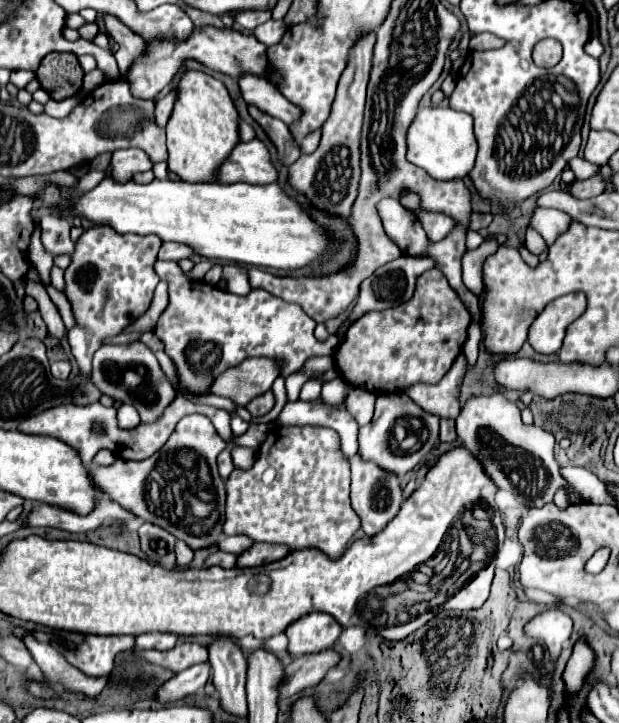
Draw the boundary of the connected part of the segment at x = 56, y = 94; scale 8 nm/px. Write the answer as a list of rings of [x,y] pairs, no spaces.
[[[48,53],[36,71],[40,87],[54,101],[62,101],[78,93],[82,77],[84,71],[74,53]]]

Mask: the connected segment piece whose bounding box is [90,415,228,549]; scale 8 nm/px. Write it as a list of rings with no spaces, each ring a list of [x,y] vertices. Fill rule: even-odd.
[[[188,415],[176,425],[166,445],[150,459],[116,459],[110,467],[90,467],[92,481],[106,491],[112,501],[120,503],[142,521],[164,527],[176,539],[190,543],[192,549],[216,545],[222,537],[220,525],[224,523],[226,499],[216,457],[226,447],[228,443],[204,415]]]

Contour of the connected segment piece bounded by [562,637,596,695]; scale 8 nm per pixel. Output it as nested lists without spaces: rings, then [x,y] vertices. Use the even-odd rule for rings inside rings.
[[[580,637],[574,645],[574,653],[562,675],[562,681],[566,685],[566,695],[576,695],[582,689],[588,673],[594,669],[594,661],[596,661],[594,649],[588,645],[586,637]]]

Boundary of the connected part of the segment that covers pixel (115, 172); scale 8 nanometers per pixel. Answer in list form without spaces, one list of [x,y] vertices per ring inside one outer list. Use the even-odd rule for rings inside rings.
[[[120,149],[112,153],[110,175],[116,183],[128,183],[136,173],[152,169],[152,161],[140,149]]]

